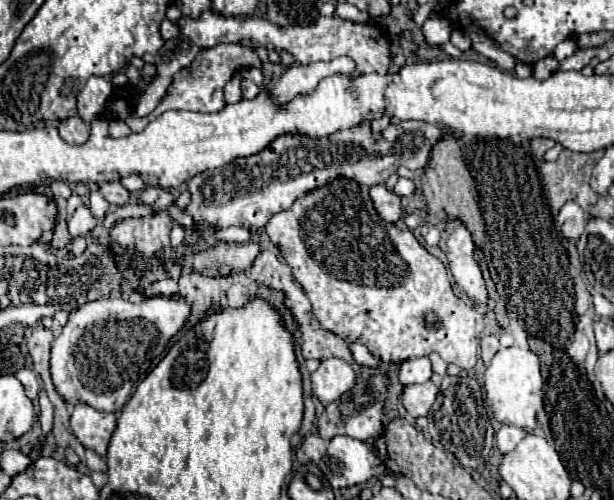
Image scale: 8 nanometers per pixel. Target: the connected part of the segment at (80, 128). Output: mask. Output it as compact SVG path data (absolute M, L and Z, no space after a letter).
M70 117L70 119L60 121L58 131L60 131L60 137L66 143L70 143L70 145L82 145L90 137L90 123L82 121L80 117Z

